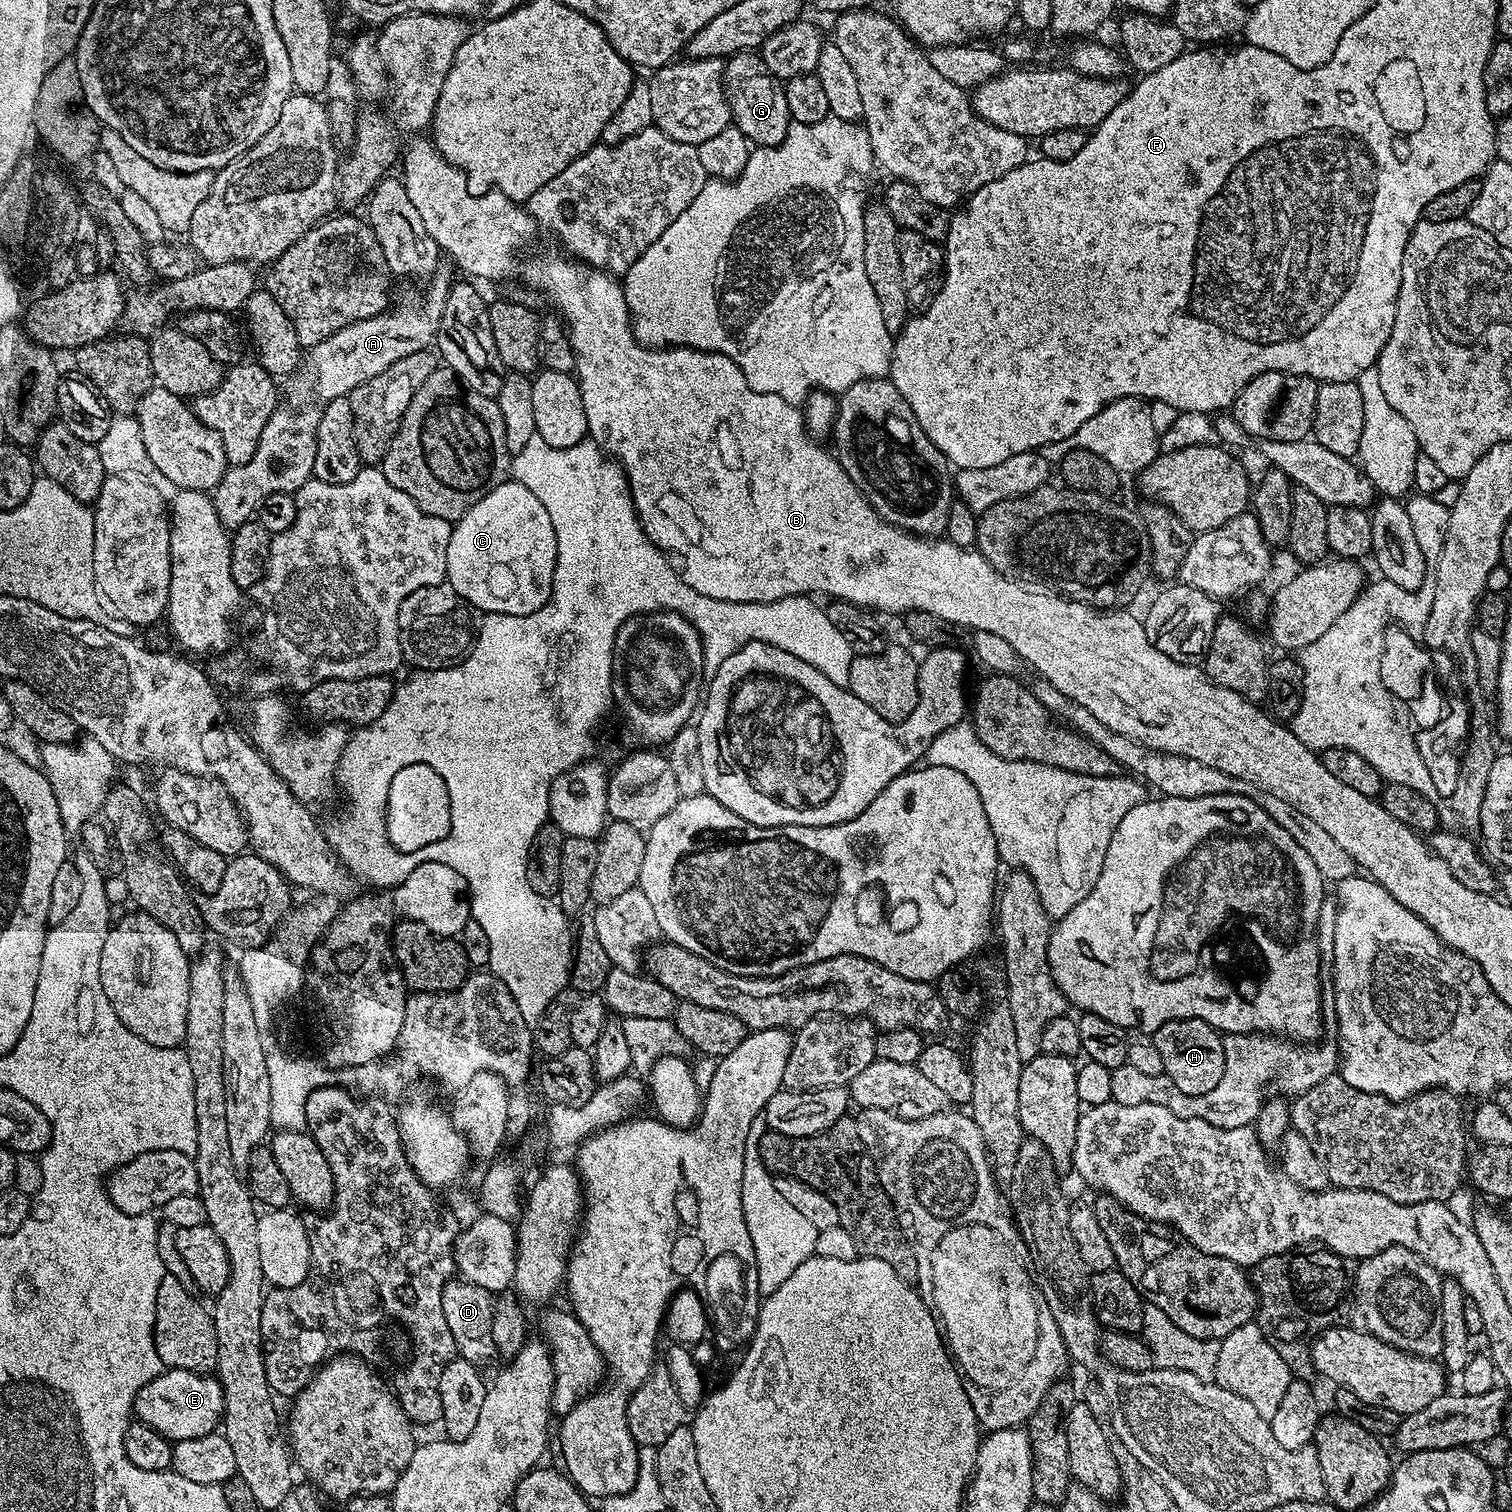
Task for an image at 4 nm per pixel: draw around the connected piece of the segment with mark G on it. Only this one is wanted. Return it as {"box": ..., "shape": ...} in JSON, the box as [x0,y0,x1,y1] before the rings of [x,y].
{"box":[724,51,790,148],"shape":[[[755,51],[735,52],[724,60],[724,93],[728,108],[732,112],[731,123],[738,130],[742,130],[749,142],[761,148],[777,148],[780,145],[790,123],[784,90],[776,77],[769,74],[768,67]]]}

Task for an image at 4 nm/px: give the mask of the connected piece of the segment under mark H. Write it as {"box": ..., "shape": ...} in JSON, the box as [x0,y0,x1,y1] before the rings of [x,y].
{"box":[1151,1018,1226,1095],"shape":[[[1198,1018],[1171,1020],[1162,1026],[1158,1026],[1158,1030],[1151,1033],[1151,1038],[1154,1046],[1158,1046],[1158,1055],[1162,1058],[1164,1075],[1168,1076],[1174,1086],[1178,1086],[1178,1089],[1182,1090],[1182,1093],[1190,1095],[1207,1094],[1221,1081],[1223,1068],[1226,1066],[1223,1057],[1224,1036],[1206,1022],[1202,1022]]]}

